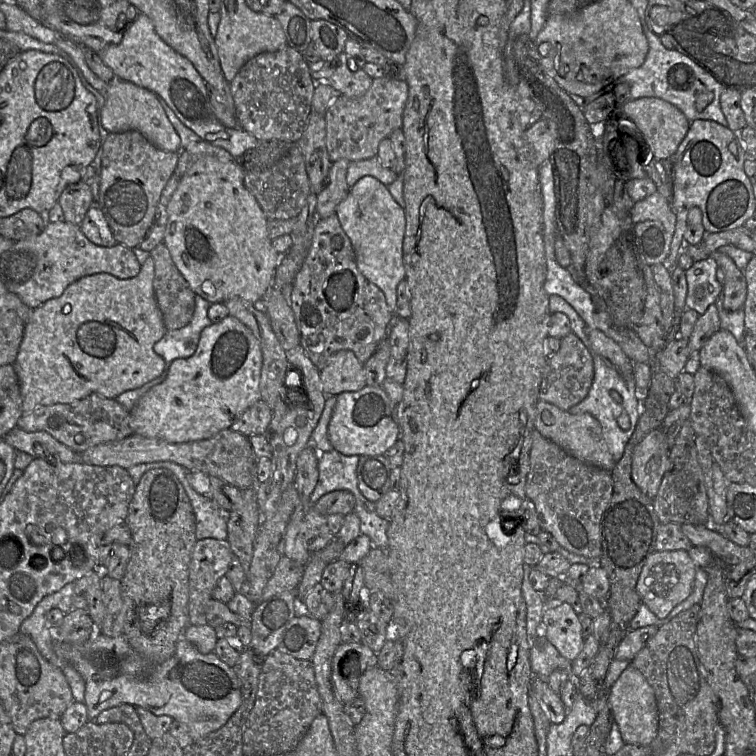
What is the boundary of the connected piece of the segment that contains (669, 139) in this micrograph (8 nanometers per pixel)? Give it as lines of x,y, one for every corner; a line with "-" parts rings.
655,97
629,99
622,105
622,113
635,122
636,126
631,126
632,130
647,150
647,156
654,159
671,159
685,138
691,123
677,107

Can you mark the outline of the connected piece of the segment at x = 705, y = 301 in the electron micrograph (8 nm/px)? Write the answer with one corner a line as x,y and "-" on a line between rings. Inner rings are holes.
711,256
705,260
694,262
685,271
687,281
686,307
695,310
699,315
706,312
711,304
715,304
723,287
716,278
718,265

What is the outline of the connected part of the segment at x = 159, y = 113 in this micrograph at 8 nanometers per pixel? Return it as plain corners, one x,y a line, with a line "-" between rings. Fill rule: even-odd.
114,78
108,83
105,104
101,110
101,122
109,133
138,130
164,151
179,153
182,149
181,138
157,94
132,82

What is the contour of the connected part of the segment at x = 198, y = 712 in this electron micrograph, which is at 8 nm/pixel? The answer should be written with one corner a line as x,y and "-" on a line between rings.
100,632
87,642
75,645
58,639
54,634
53,650
56,655
71,665
83,678
85,683
84,704
88,717
95,720
104,710
130,704
141,707
157,716
171,716
183,723
194,742
199,741
211,732
220,729
239,708
242,701
239,679
233,668
224,663
215,652
200,653
197,648
184,638
176,645
175,653
165,662
154,665
134,651
123,635
109,637

